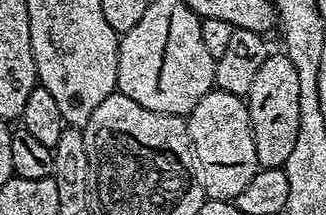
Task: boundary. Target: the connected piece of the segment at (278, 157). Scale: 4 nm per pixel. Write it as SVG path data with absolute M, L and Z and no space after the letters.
M282 52L268 53L265 64L261 64L261 69L253 79L253 88L249 88L245 96L253 132L253 148L257 148L260 167L286 167L297 141L297 123L301 121L298 98L299 77L297 68L293 68L293 60L289 60Z

